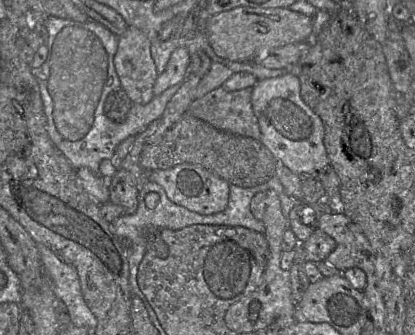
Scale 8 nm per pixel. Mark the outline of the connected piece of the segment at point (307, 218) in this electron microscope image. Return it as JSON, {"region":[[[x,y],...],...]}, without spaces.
{"region":[[[327,200],[317,203],[297,202],[289,215],[289,228],[299,243],[304,242],[317,230],[319,219],[331,212]]]}

